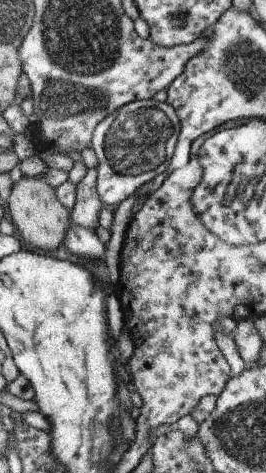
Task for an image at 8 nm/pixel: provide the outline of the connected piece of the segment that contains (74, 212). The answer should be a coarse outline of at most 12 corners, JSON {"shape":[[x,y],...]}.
{"shape":[[97,168],[76,186],[71,223],[99,227]]}

